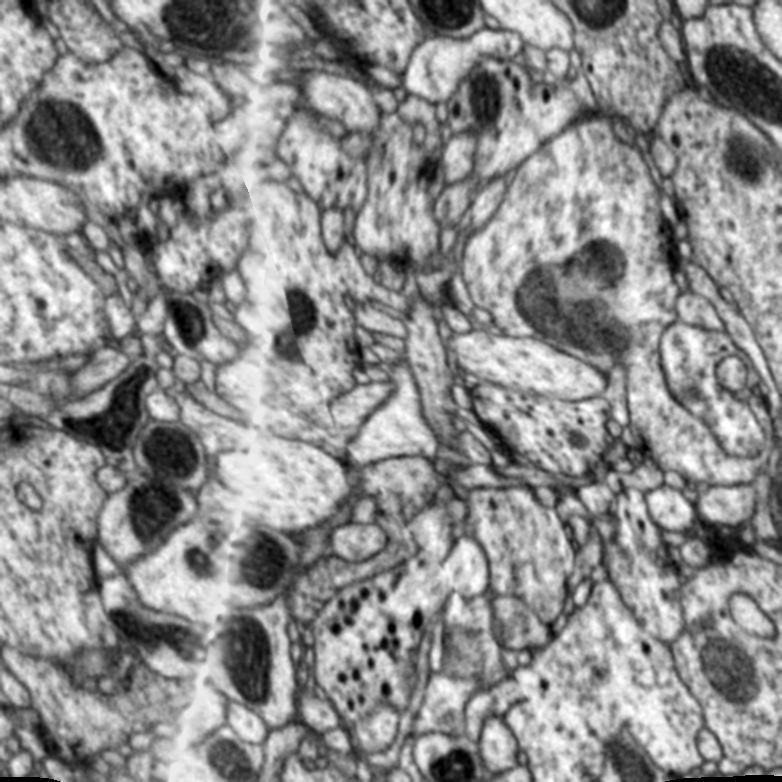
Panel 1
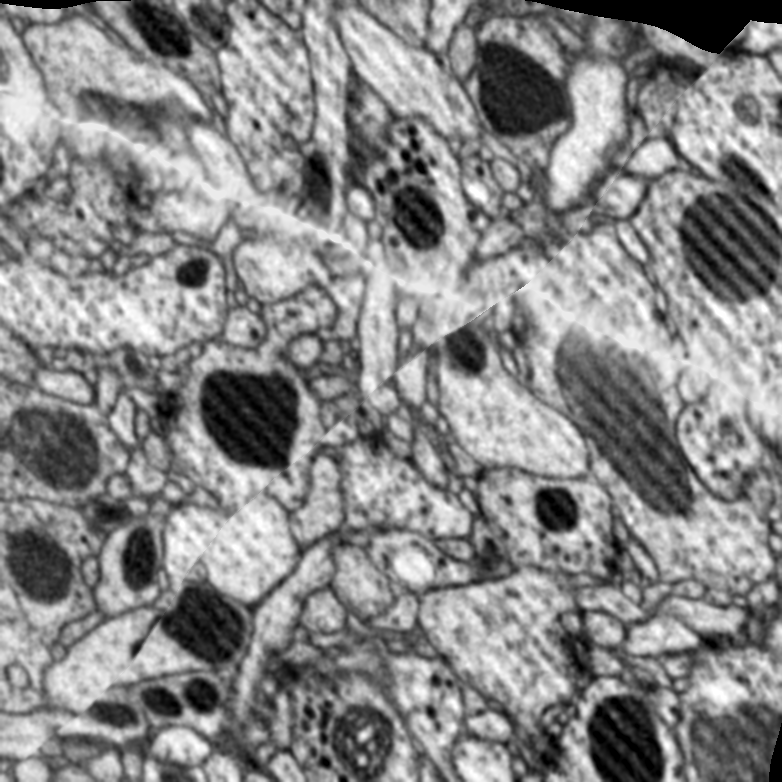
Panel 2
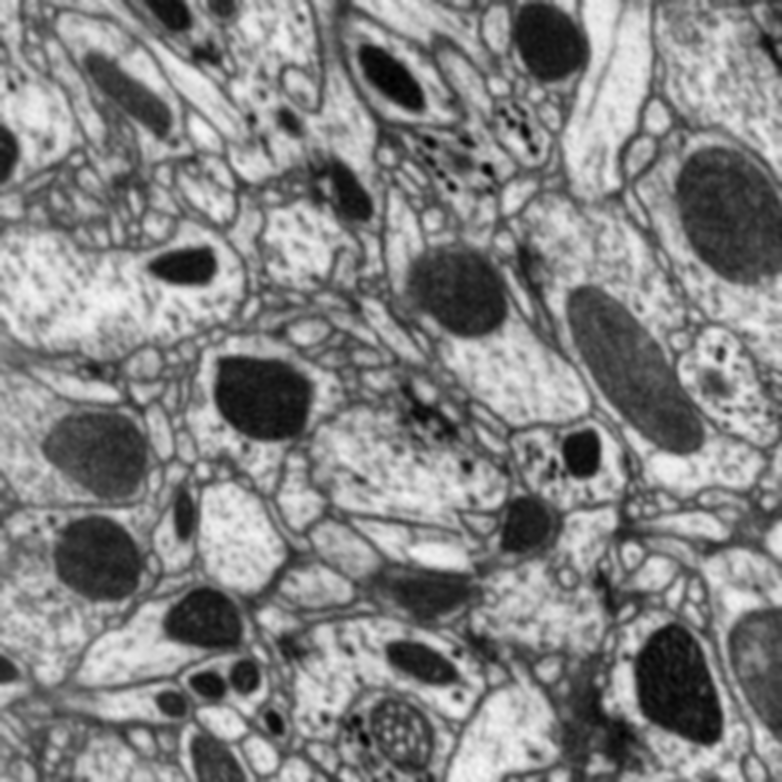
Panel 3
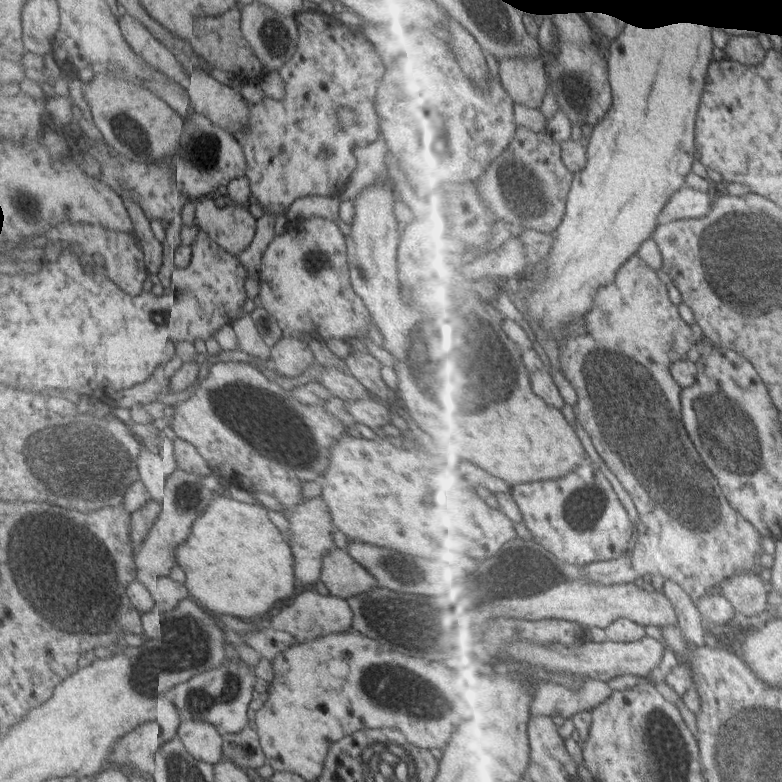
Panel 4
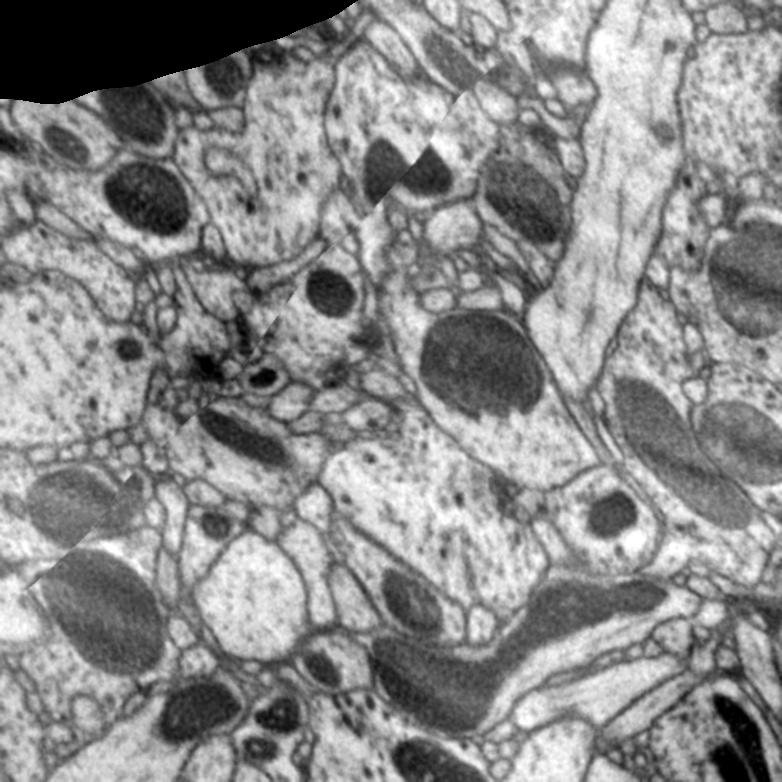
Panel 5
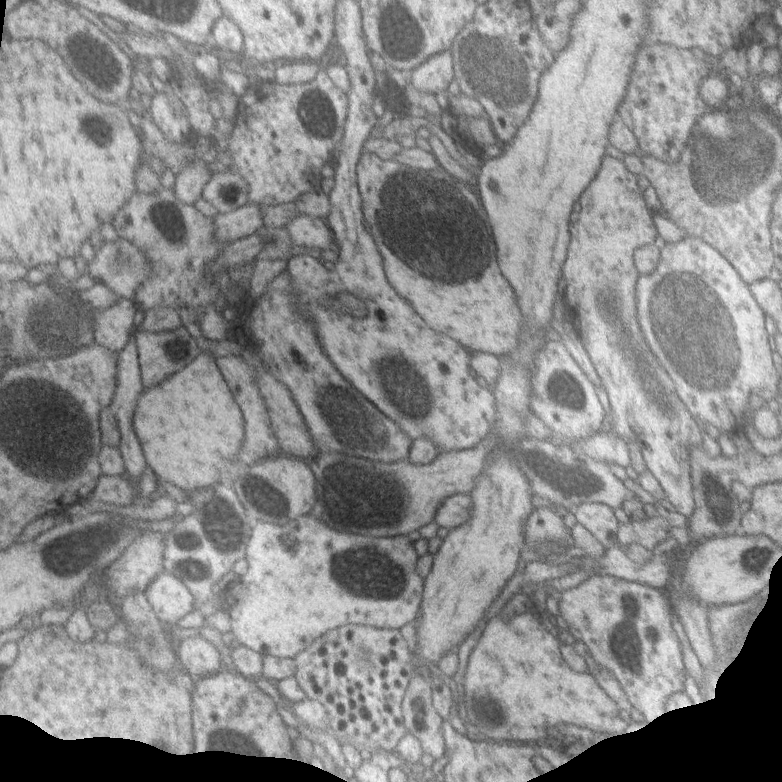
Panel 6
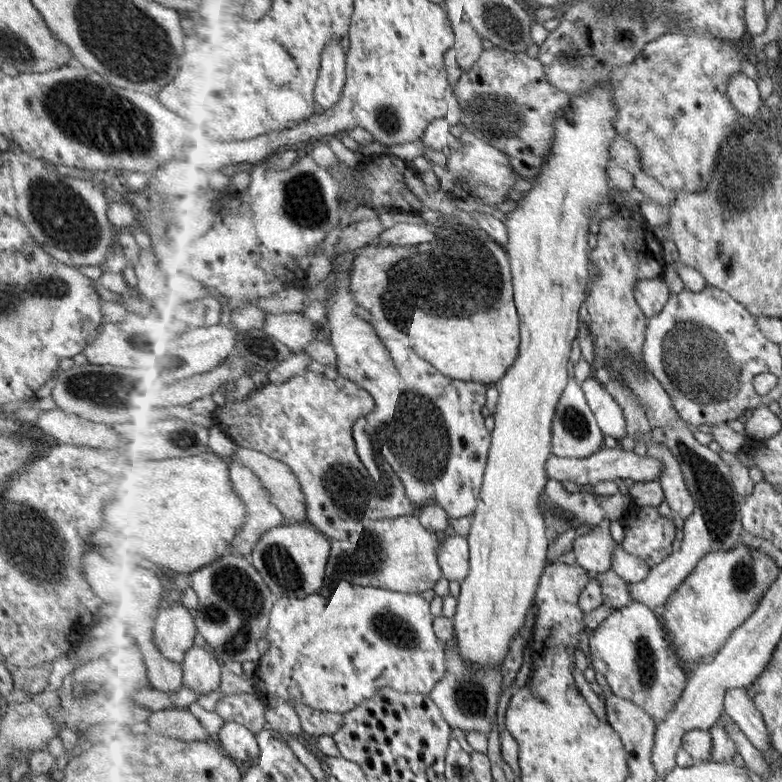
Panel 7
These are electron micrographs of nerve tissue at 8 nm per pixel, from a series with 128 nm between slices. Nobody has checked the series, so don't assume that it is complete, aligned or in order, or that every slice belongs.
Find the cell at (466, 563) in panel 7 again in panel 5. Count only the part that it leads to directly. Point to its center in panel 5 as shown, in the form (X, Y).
(608, 694)

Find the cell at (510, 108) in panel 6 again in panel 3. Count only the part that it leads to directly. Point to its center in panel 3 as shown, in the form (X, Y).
(530, 142)

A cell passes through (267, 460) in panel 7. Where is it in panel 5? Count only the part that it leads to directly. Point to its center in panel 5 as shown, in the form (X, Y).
(356, 611)

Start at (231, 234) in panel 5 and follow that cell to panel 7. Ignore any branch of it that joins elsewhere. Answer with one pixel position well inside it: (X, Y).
(260, 76)

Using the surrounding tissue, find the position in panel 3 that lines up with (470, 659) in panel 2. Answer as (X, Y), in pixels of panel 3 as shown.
(505, 621)

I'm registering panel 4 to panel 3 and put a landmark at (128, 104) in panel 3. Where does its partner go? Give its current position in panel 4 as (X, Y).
(165, 171)

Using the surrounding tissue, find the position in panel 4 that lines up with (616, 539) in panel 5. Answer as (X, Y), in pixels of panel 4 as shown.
(586, 528)

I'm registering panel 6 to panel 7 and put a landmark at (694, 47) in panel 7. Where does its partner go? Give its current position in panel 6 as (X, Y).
(685, 53)

